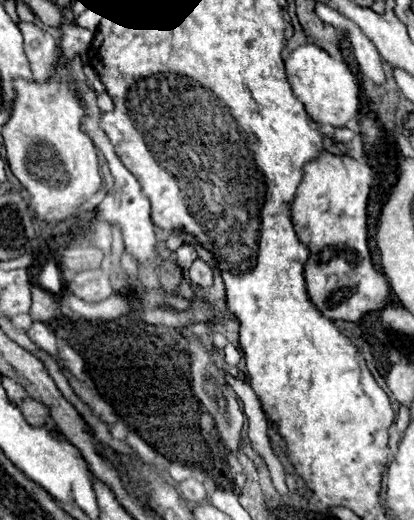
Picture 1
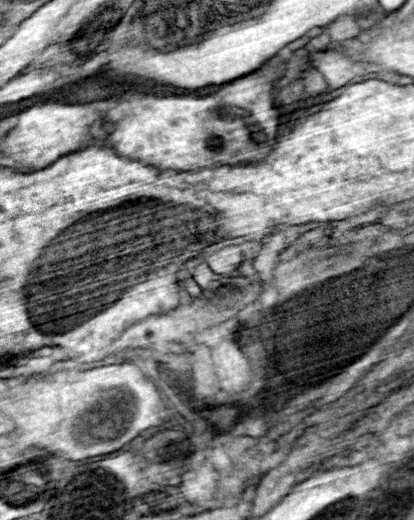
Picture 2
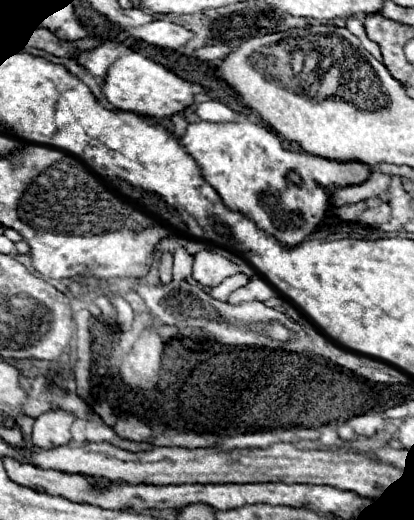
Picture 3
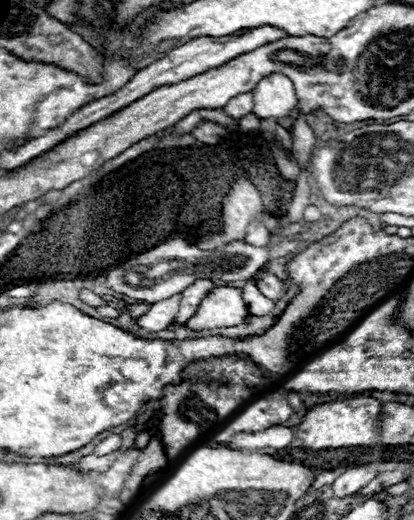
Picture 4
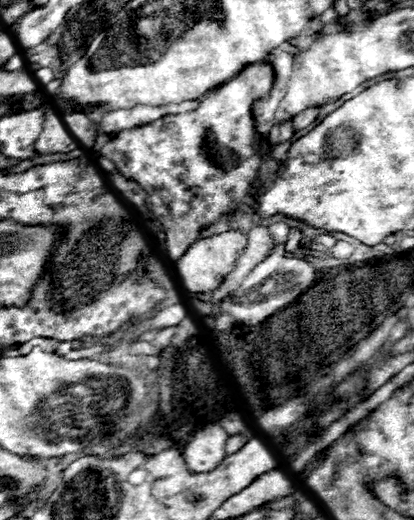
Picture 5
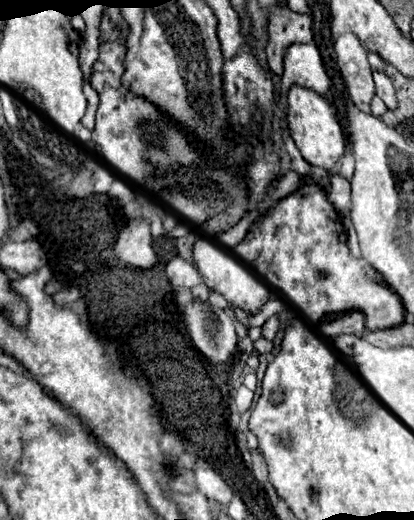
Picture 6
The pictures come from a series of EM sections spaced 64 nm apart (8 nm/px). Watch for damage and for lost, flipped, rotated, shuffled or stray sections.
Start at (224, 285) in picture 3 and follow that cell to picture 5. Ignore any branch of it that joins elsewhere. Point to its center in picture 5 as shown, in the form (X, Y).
(259, 242)

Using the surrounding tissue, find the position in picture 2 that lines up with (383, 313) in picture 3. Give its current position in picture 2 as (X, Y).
(382, 158)

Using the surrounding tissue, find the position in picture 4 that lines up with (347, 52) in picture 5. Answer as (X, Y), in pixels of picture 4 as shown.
(63, 498)

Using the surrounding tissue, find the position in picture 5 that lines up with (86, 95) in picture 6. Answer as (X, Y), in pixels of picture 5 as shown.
(34, 349)

